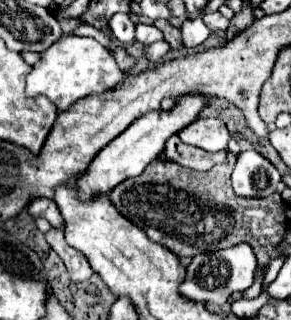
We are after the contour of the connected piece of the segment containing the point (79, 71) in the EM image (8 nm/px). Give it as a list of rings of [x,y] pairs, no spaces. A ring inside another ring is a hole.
[[[70,34],[60,38],[40,54],[40,60],[26,76],[26,94],[28,98],[46,96],[58,106],[58,110],[66,110],[80,98],[86,98],[90,94],[102,94],[114,88],[124,78],[126,74],[122,74],[114,56],[102,44],[98,44],[94,38],[80,38]]]

